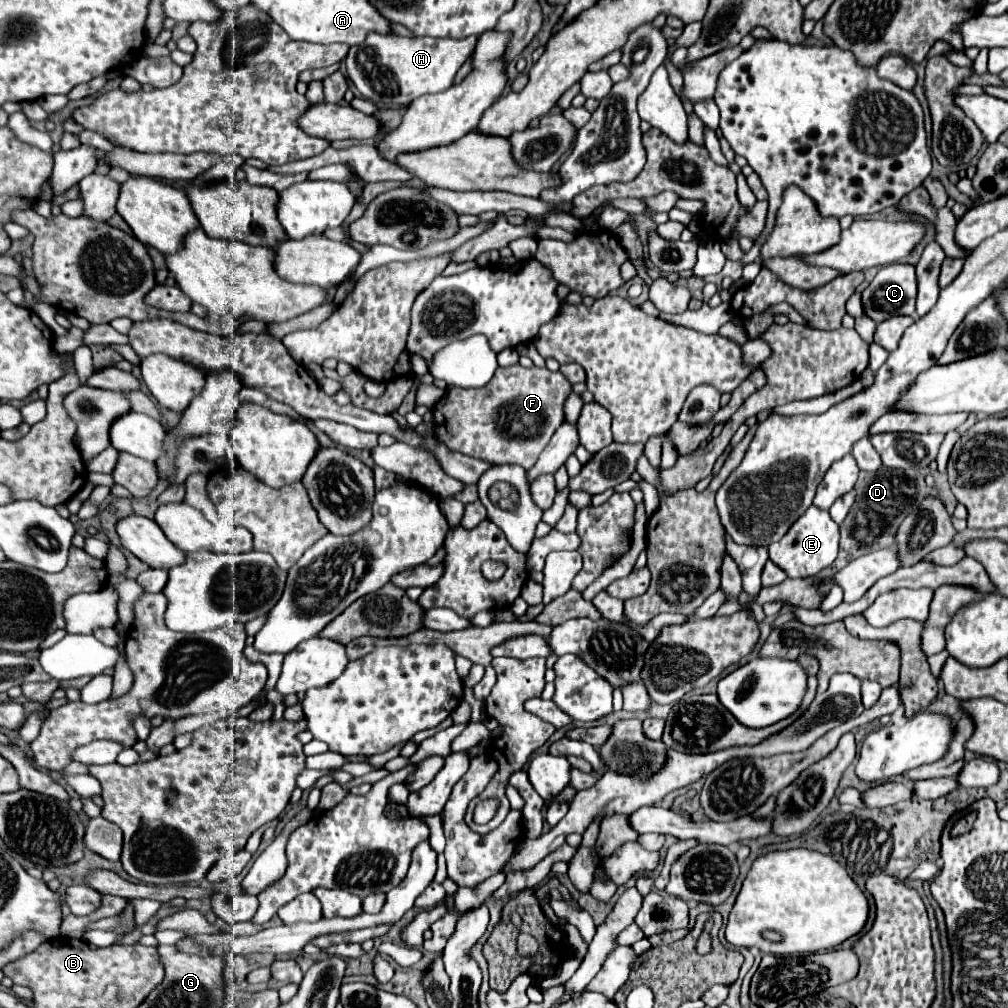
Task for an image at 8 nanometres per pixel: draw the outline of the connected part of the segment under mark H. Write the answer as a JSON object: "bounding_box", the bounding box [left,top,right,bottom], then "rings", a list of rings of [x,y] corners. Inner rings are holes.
{"bounding_box":[345,34,475,108],"rings":[[[369,34],[363,44],[351,46],[345,66],[347,66],[347,76],[353,80],[357,90],[361,92],[363,98],[371,100],[377,106],[385,108],[399,108],[411,104],[415,98],[423,94],[433,94],[433,92],[443,92],[453,84],[453,78],[457,70],[467,62],[467,58],[475,50],[475,36],[467,36],[461,40],[451,40],[451,38],[405,38],[397,34]]]}

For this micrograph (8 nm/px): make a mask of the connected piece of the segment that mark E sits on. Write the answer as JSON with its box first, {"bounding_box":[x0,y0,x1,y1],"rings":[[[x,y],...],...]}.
{"bounding_box":[769,506,839,578],"rings":[[[811,506],[805,516],[801,516],[793,528],[779,540],[769,544],[769,558],[787,572],[789,578],[811,578],[823,568],[831,566],[837,558],[837,546],[839,546],[839,526],[833,522],[829,512]]]}

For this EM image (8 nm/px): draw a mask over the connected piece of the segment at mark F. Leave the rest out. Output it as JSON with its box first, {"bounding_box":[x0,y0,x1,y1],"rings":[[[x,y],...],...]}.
{"bounding_box":[433,364,571,470],"rings":[[[521,364],[509,368],[497,368],[493,380],[485,388],[463,390],[463,388],[447,388],[445,396],[433,408],[435,432],[451,450],[459,450],[467,456],[487,460],[489,464],[519,464],[529,470],[537,456],[543,452],[545,444],[549,444],[555,428],[559,428],[565,420],[563,402],[571,392],[571,384],[565,380],[561,372],[549,372],[547,368],[523,368]]]}

